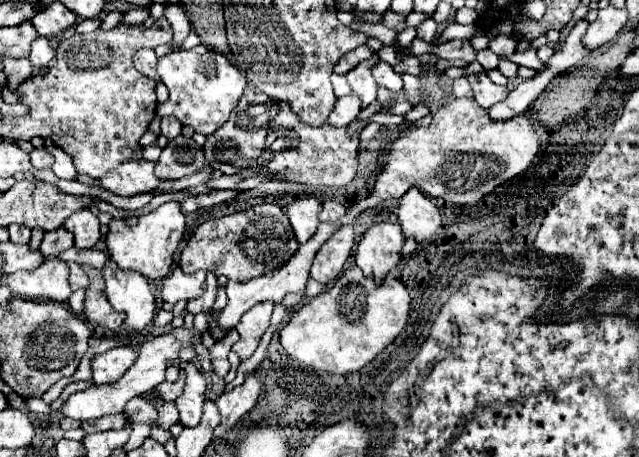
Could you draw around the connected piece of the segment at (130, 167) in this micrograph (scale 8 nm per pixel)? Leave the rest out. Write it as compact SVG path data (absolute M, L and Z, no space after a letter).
M129 160L119 168L107 172L103 178L91 178L87 174L77 174L77 180L89 187L105 188L119 196L135 196L157 188L159 178L153 174L155 164L147 160Z

